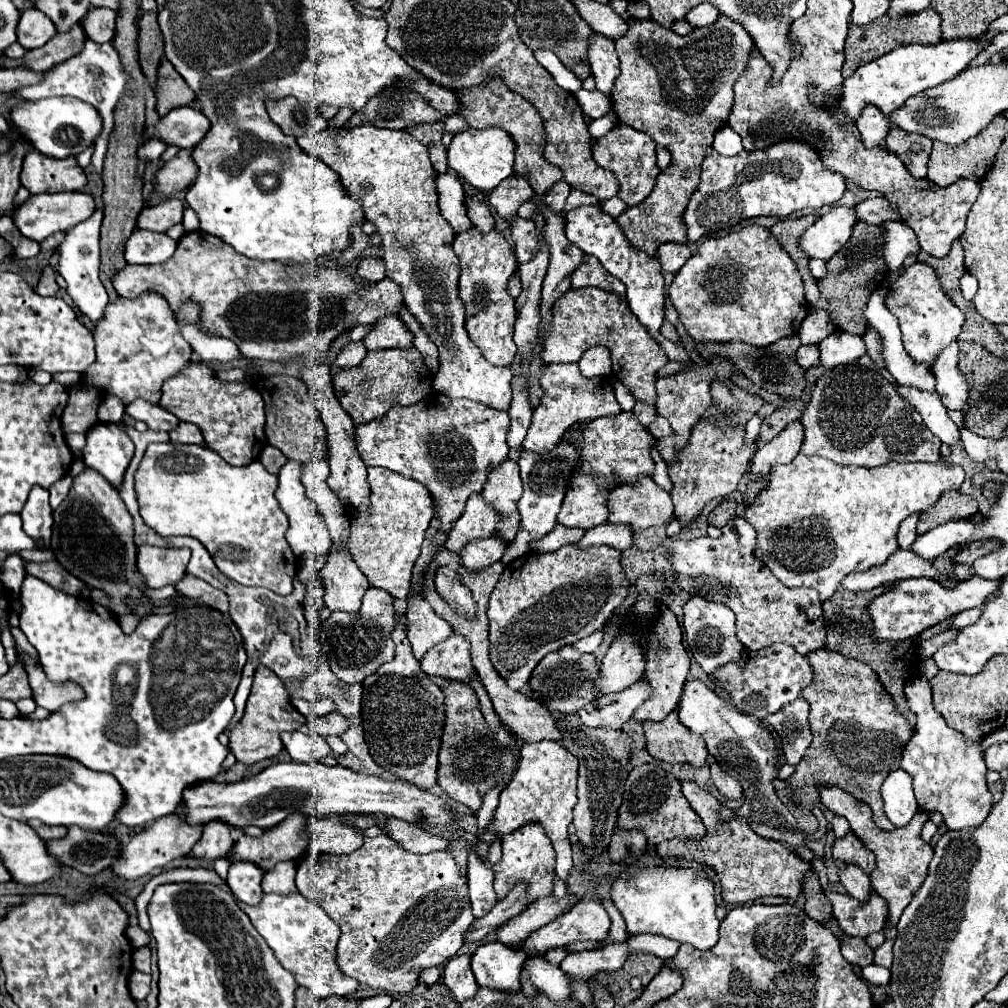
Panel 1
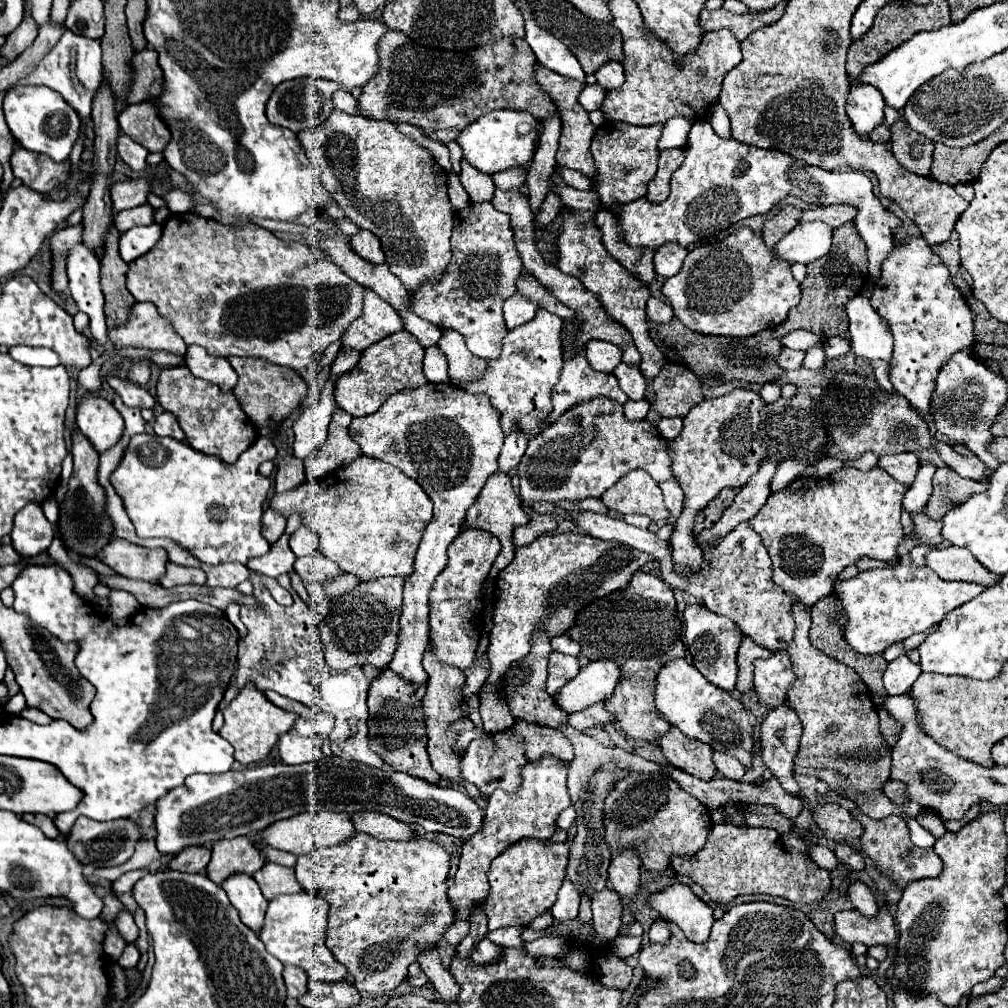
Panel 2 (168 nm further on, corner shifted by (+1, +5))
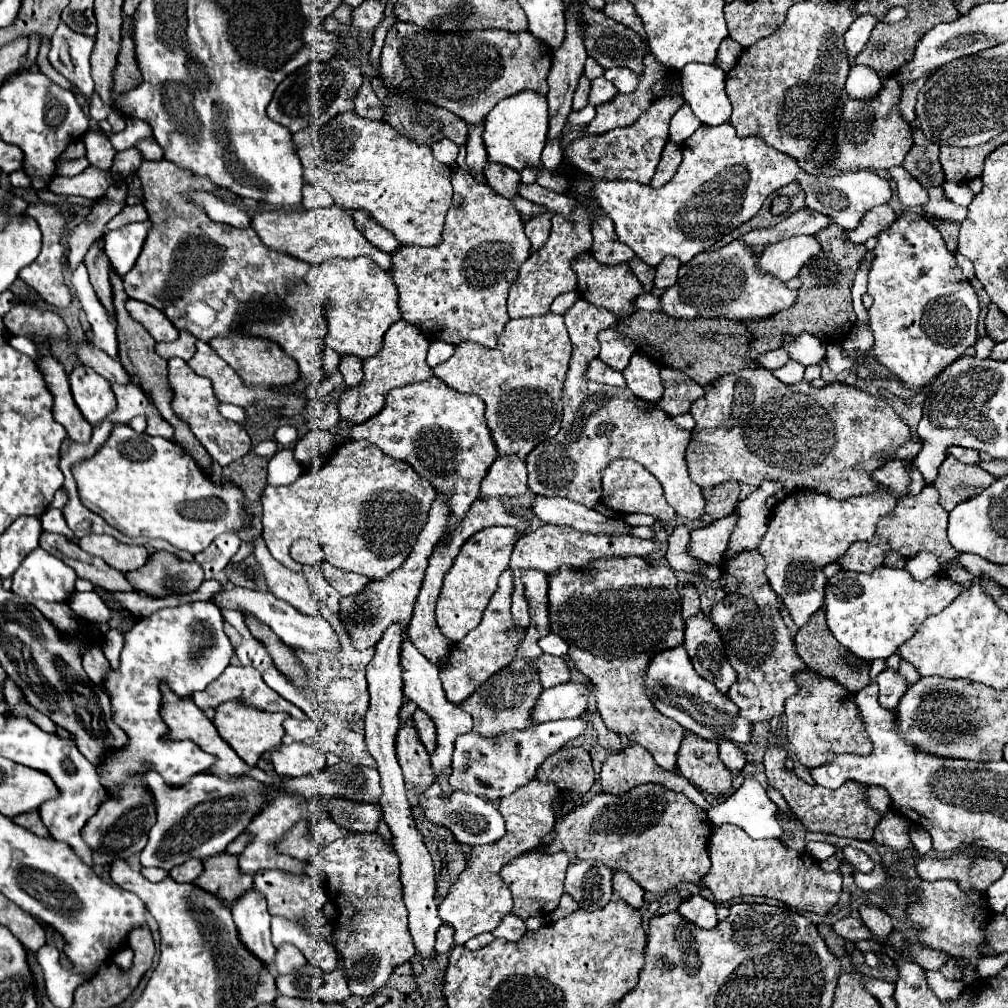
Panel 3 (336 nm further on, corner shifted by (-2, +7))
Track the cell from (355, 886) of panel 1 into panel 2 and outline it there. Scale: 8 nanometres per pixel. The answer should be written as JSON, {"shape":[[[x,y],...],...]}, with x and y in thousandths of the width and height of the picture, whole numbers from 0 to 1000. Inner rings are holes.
{"shape":[[[353,825],[343,835],[327,841],[312,843],[296,851],[294,871],[310,887],[319,889],[327,897],[323,938],[329,942],[333,952],[341,956],[351,970],[351,980],[383,986],[391,982],[405,966],[405,958],[413,954],[419,937],[435,937],[438,925],[450,913],[446,909],[446,897],[442,897],[442,873],[446,863],[444,845],[433,837],[419,831],[409,831],[403,835],[393,833],[373,833],[359,825]]]}

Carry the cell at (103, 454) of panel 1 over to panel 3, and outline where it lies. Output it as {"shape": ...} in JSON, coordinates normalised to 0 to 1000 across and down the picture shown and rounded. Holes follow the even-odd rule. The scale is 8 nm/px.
{"shape":[[[76,363],[70,373],[70,389],[74,395],[74,401],[78,403],[82,415],[90,421],[96,423],[104,417],[110,407],[114,407],[114,391],[104,375],[100,375],[94,367],[88,363]]]}

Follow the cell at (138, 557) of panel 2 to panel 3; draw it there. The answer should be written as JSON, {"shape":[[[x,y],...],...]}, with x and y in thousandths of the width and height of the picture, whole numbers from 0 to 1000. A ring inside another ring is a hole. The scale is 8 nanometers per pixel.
{"shape":[[[82,532],[78,538],[80,546],[84,546],[90,552],[102,554],[108,562],[120,565],[120,567],[132,567],[144,562],[150,554],[150,548],[144,542],[128,542],[120,540],[114,534],[108,532]]]}

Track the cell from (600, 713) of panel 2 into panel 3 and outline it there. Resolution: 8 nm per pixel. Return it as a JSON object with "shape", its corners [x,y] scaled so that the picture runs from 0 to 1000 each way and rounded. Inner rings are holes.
{"shape":[[[568,712],[568,714],[551,714],[551,716],[539,716],[531,718],[521,724],[507,724],[501,728],[495,728],[495,732],[477,732],[473,726],[457,728],[451,734],[451,746],[449,746],[449,766],[447,766],[447,782],[457,786],[467,786],[475,792],[493,794],[499,790],[509,788],[519,778],[523,778],[535,758],[561,740],[561,736],[576,730],[582,724],[580,712]]]}

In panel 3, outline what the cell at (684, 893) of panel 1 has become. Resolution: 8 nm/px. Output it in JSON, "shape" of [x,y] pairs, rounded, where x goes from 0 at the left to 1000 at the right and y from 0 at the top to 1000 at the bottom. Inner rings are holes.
{"shape":[[[686,889],[682,893],[676,895],[676,899],[672,901],[674,907],[678,907],[678,911],[686,917],[689,917],[691,921],[709,921],[711,919],[711,907],[709,907],[709,897],[699,893],[697,889]]]}

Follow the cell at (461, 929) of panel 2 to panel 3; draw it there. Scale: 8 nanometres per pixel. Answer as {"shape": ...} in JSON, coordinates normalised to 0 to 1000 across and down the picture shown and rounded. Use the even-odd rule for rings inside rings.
{"shape":[[[438,917],[438,921],[434,923],[432,942],[434,942],[434,944],[445,944],[447,940],[449,940],[449,921]]]}

